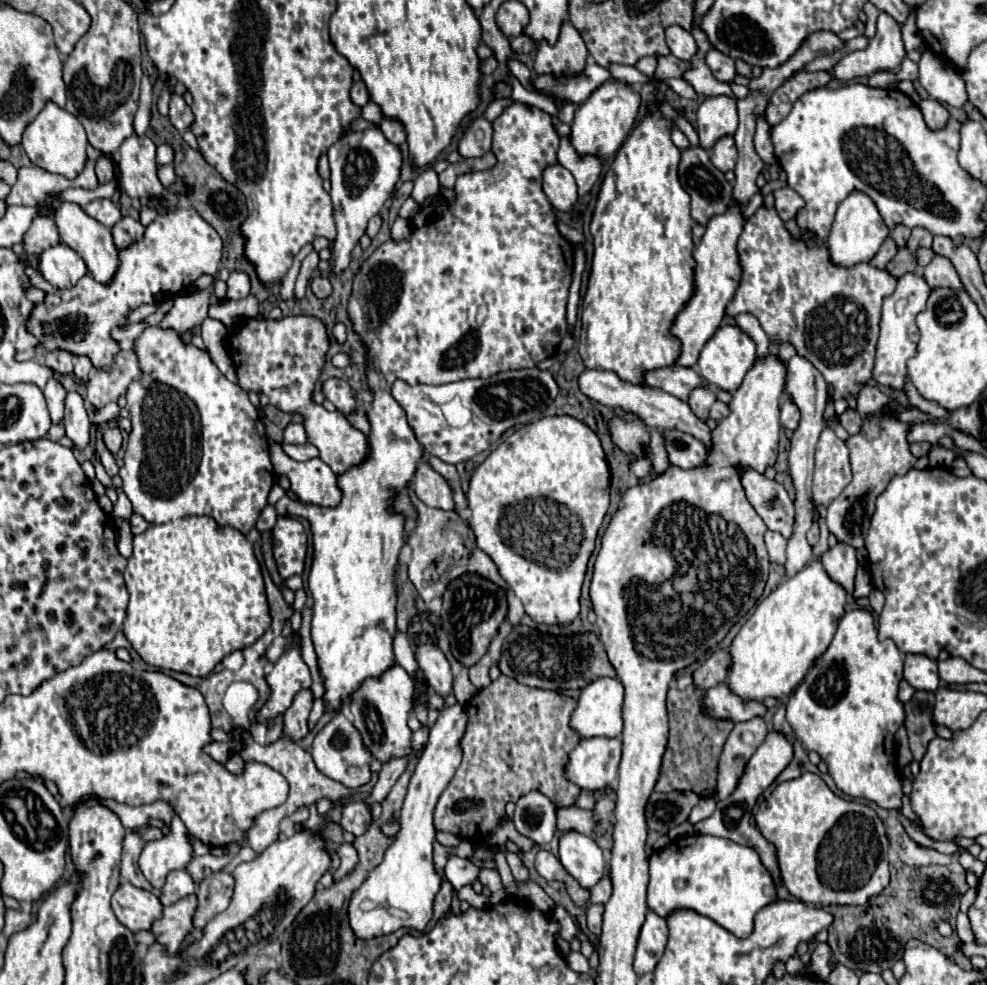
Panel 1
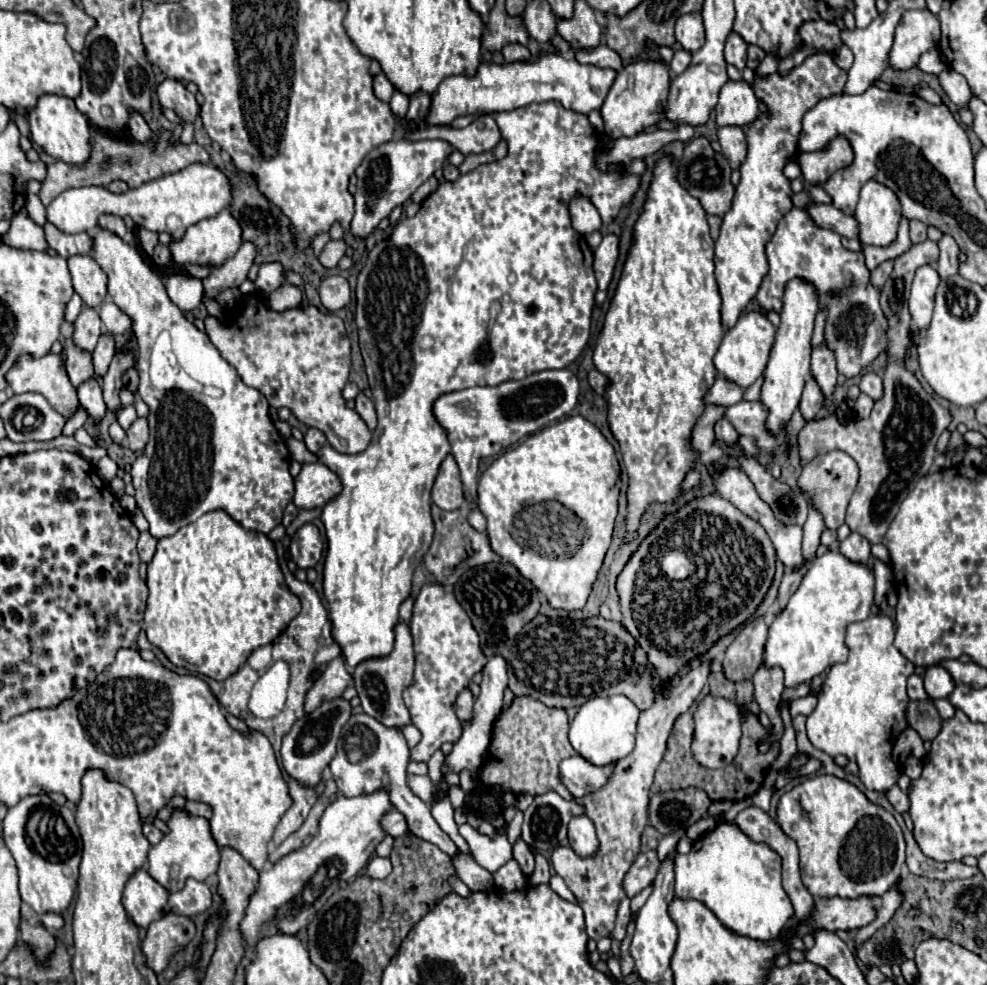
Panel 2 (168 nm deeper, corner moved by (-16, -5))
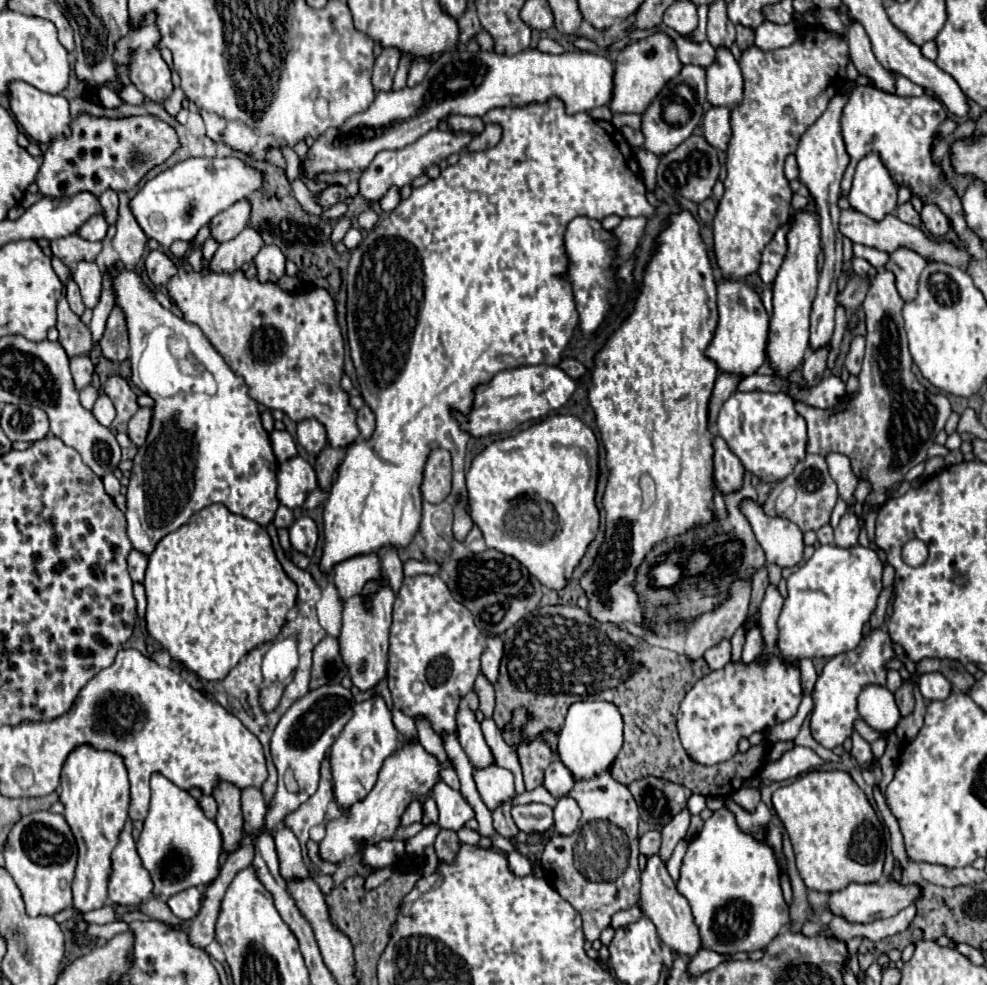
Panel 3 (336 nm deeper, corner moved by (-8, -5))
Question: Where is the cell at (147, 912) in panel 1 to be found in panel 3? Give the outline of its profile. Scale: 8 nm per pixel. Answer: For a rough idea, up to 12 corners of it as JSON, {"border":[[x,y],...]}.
{"border":[[132,824],[112,852],[108,898],[138,908],[152,878],[132,840]]}

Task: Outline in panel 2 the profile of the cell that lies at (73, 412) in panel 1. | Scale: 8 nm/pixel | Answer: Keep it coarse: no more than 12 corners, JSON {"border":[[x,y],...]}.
{"border":[[96,376],[88,378],[78,388],[82,408],[96,420],[104,416],[102,400]]}

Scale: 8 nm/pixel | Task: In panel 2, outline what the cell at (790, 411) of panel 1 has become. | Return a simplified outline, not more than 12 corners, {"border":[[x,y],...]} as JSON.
{"border":[[810,376],[802,392],[800,412],[812,420],[822,410],[824,394]]}

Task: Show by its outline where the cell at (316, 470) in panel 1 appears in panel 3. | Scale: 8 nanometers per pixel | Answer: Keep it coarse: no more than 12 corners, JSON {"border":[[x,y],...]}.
{"border":[[300,456],[278,466],[278,500],[298,508],[318,488]]}

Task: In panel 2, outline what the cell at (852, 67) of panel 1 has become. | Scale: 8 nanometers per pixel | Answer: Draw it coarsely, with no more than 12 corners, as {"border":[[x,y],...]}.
{"border":[[928,8],[904,12],[890,66],[910,70],[940,40]]}

